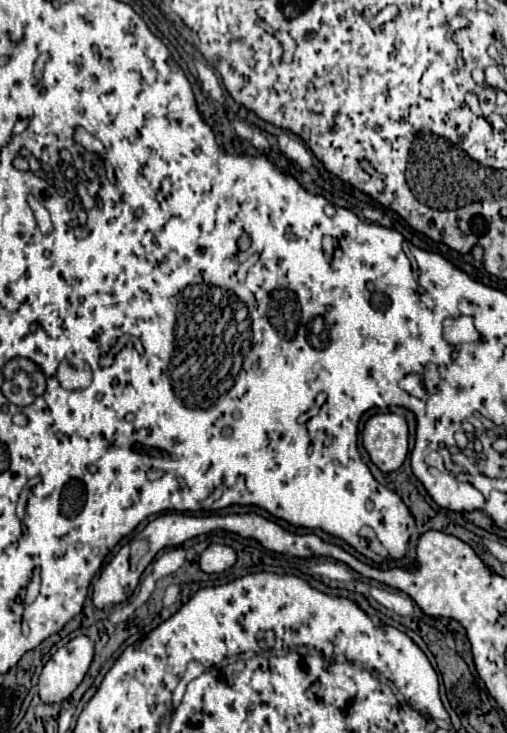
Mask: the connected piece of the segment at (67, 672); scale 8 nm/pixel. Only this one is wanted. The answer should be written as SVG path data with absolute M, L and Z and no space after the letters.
M76 636L62 646L42 668L38 678L38 694L42 702L54 704L66 700L86 676L94 656L88 636Z

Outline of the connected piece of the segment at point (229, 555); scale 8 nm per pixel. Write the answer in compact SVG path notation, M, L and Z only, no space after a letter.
M210 544L200 554L200 568L208 574L222 572L236 562L236 552L226 544Z

